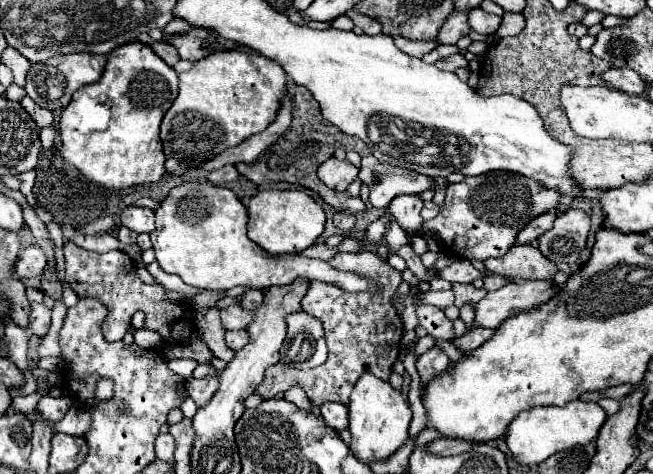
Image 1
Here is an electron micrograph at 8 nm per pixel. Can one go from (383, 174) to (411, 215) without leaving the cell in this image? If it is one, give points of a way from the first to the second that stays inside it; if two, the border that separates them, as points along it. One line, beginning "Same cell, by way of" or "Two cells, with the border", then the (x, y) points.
Two cells, with the border (387, 209), (388, 206), (391, 204), (391, 201), (393, 201), (393, 199), (397, 197), (397, 195), (421, 194)

